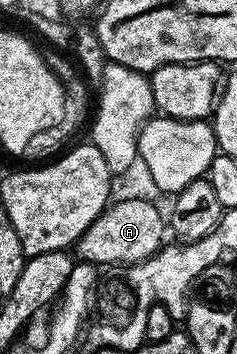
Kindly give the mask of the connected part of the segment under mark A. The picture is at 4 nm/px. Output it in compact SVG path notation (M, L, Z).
M122 199L111 202L106 210L102 211L96 217L96 221L92 221L92 225L88 225L88 229L81 235L76 244L77 258L84 262L90 262L97 265L103 263L122 263L121 265L133 265L136 263L143 263L145 259L151 259L157 251L162 250L167 231L168 223L158 212L158 207L154 203L149 203L146 199Z

